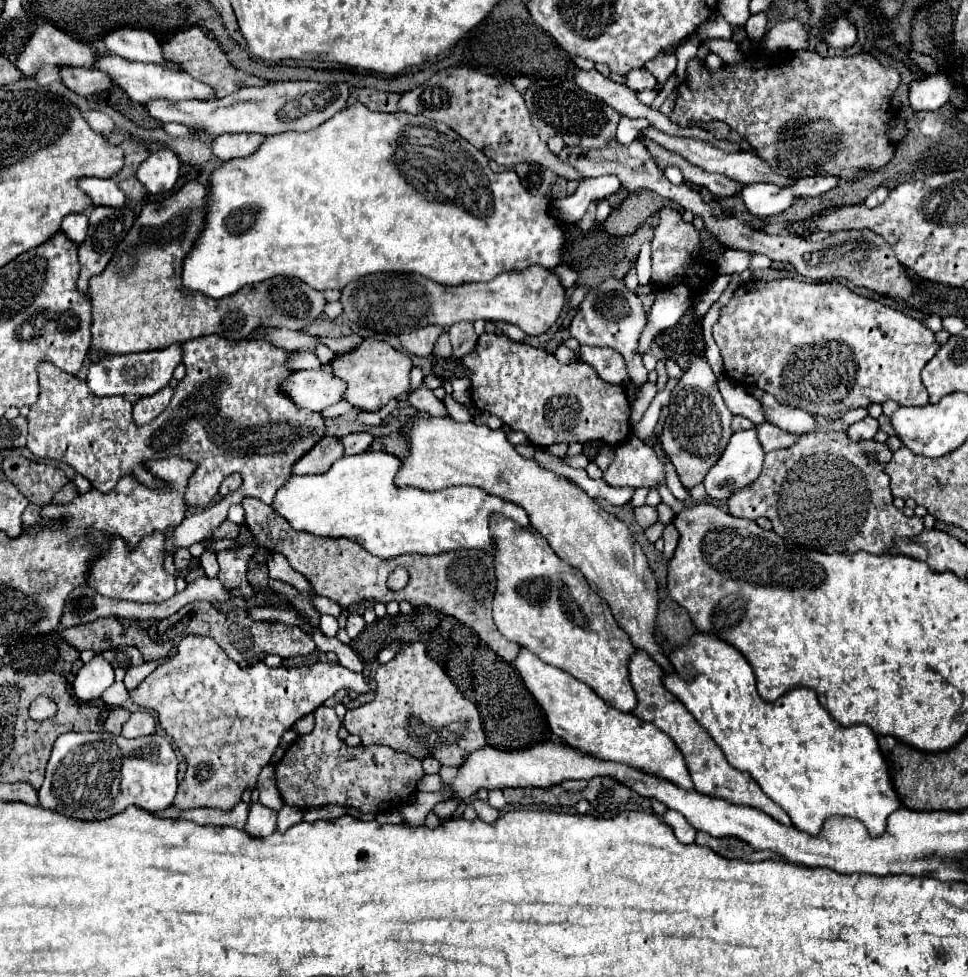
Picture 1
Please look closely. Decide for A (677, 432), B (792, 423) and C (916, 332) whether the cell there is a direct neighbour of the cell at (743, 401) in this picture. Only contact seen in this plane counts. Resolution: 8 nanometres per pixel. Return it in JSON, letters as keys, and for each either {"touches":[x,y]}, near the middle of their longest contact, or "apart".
{"A":{"touches":[723,398]},"B":{"touches":[762,409]},"C":{"touches":[735,380]}}

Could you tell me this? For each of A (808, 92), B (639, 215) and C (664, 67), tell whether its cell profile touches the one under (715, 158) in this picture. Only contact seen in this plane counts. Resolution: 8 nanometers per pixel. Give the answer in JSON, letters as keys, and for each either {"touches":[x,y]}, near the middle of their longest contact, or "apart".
{"A":{"touches":[769,165]},"B":"apart","C":"apart"}

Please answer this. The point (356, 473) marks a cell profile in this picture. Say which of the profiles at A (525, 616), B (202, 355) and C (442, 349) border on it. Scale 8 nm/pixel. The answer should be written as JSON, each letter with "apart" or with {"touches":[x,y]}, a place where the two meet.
{"A":{"touches":[507,517]},"B":{"touches":[279,488]},"C":"apart"}

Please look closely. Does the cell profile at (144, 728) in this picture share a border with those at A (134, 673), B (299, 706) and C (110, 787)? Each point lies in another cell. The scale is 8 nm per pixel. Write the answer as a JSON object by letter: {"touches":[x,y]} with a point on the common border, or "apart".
{"A":"apart","B":{"touches":[152,712]},"C":{"touches":[139,736]}}

